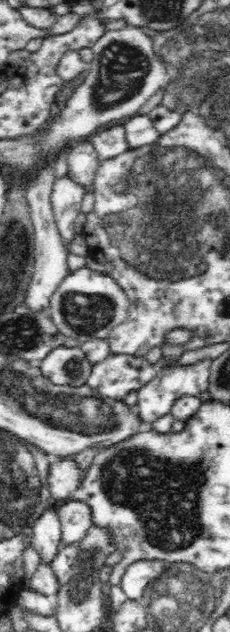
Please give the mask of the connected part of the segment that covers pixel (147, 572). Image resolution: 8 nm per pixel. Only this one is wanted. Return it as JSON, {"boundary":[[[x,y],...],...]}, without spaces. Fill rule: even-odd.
{"boundary":[[[140,560],[134,562],[126,567],[126,570],[124,570],[124,574],[122,574],[119,582],[120,588],[122,588],[130,600],[140,599],[143,596],[144,590],[149,582],[151,580],[157,581],[161,574],[166,574],[168,566],[169,565],[165,562],[154,560]]]}

